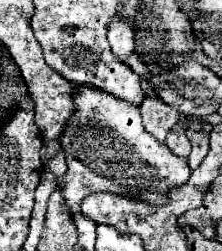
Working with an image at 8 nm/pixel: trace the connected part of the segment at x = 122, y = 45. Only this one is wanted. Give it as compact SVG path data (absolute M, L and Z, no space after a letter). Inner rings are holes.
M116 19L114 23L110 23L108 41L114 51L114 57L118 57L120 61L126 61L134 53L134 31L122 19Z

